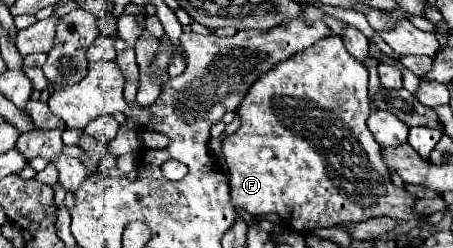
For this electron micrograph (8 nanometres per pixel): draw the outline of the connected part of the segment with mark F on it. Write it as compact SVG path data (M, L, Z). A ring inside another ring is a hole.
M331 35L325 37L321 41L317 41L317 45L305 49L305 53L297 53L293 55L289 61L283 61L281 65L275 65L269 73L261 75L261 79L257 81L257 85L253 85L247 93L247 97L243 99L241 107L237 109L237 115L241 117L241 127L229 135L227 139L223 139L221 143L221 151L223 151L223 159L229 165L231 171L231 203L235 209L243 209L251 215L269 215L269 213L279 213L293 231L303 231L303 229L315 229L315 227L331 227L331 225L339 225L339 223L359 223L359 221L367 221L373 217L381 217L387 215L391 219L407 219L407 215L403 215L405 211L411 211L413 199L409 197L409 193L405 189L397 189L391 183L389 171L385 169L383 161L381 161L381 145L377 145L375 137L369 133L367 129L367 117L371 115L369 109L369 99L367 99L367 69L363 63L359 63L355 57L349 55L349 51L345 49L341 37Z

